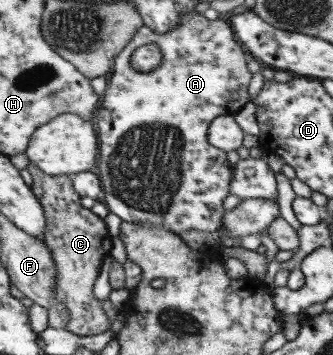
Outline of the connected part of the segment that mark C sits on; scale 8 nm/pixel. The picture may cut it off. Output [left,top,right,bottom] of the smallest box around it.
[27,163,113,336]

